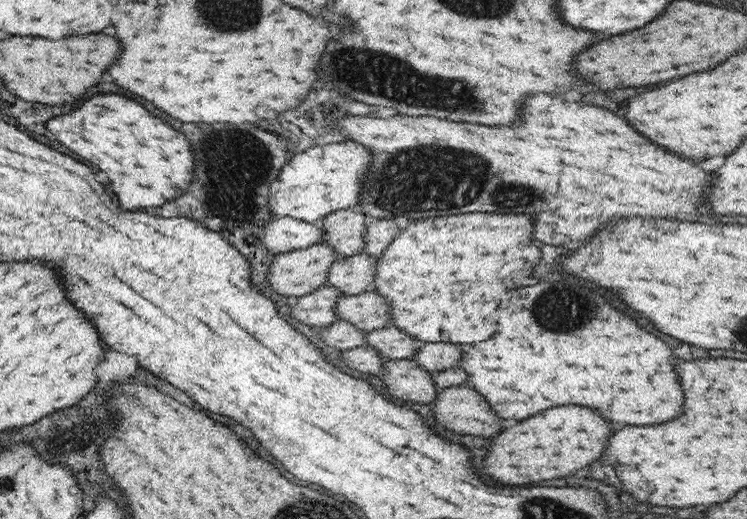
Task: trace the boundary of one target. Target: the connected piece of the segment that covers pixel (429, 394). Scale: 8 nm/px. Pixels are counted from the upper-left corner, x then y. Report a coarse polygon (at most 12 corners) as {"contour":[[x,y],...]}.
{"contour":[[386,359],[378,376],[391,396],[429,405],[439,391],[411,359]]}

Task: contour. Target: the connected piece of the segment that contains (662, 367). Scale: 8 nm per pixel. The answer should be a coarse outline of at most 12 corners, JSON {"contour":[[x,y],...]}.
{"contour":[[603,288],[509,292],[461,368],[501,418],[673,420],[673,352]]}

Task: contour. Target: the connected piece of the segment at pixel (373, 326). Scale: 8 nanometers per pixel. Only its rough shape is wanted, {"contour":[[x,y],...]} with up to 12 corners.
{"contour":[[377,291],[342,295],[336,320],[362,331],[390,324]]}

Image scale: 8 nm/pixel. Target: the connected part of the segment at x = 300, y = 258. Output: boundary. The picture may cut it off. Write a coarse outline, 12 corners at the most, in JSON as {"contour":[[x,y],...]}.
{"contour":[[323,243],[275,255],[269,288],[294,299],[325,285],[339,257]]}

